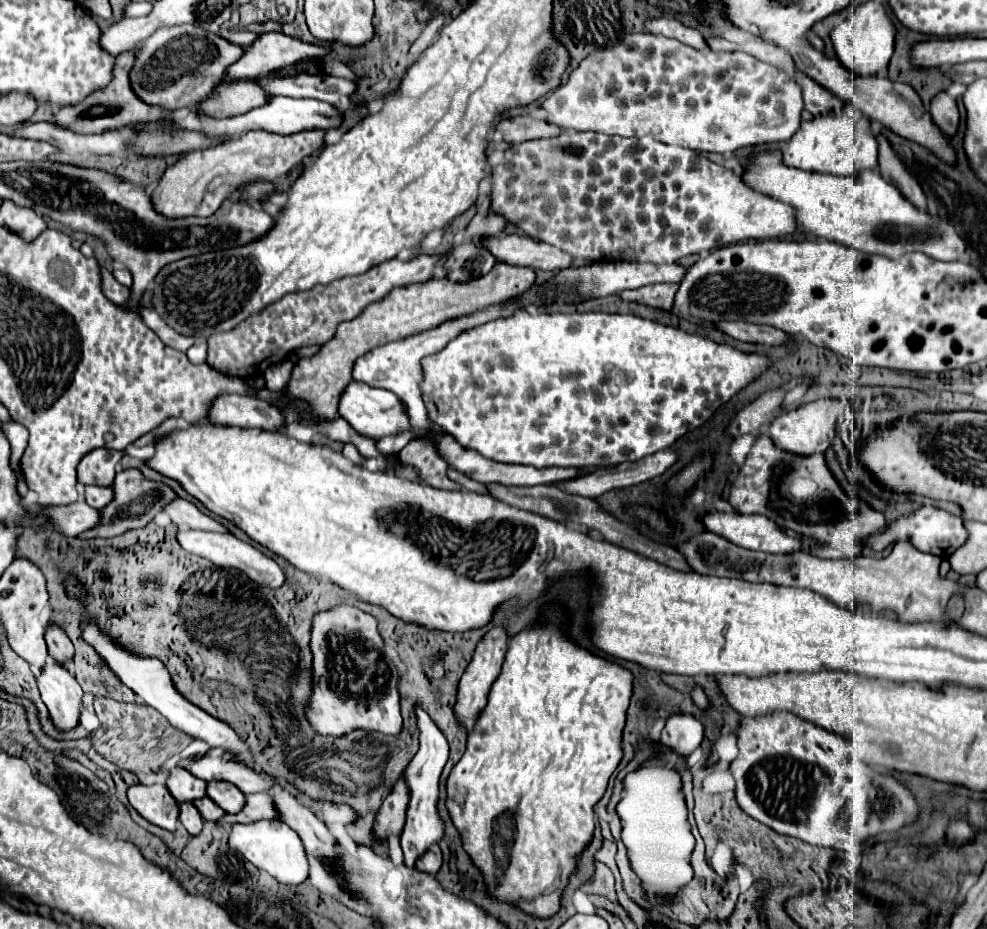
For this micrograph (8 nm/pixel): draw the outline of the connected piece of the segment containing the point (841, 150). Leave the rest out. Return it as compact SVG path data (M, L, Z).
M844 104L840 112L824 114L812 122L804 122L796 138L782 148L782 164L806 172L858 176L864 170L872 170L878 164L878 142L872 128L862 112L854 110L852 104Z

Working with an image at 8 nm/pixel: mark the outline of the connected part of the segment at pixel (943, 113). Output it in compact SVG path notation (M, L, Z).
M940 92L940 94L936 94L932 98L932 102L930 102L930 116L932 116L932 122L946 136L952 136L956 132L960 114L958 114L958 108L956 108L956 100L948 92Z

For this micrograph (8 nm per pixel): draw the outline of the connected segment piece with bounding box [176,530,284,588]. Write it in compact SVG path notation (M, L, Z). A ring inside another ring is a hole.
M178 530L176 532L176 540L178 544L196 556L208 558L210 562L214 562L216 566L222 568L236 568L242 570L250 580L254 580L260 586L268 586L268 588L278 588L280 584L284 584L284 572L280 570L280 566L268 558L266 554L262 554L256 546L246 544L242 540L238 540L236 536L232 536L230 532L206 532L206 530Z

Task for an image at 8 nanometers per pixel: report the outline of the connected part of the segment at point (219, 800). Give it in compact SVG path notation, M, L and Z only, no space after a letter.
M208 782L206 796L216 802L226 814L236 814L240 812L240 806L244 806L244 794L230 782Z

